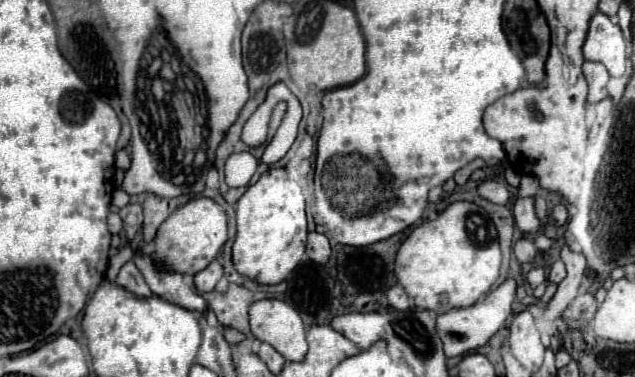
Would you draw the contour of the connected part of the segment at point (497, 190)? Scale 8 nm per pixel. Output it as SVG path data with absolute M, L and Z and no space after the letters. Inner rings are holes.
M482 181L482 183L478 185L478 193L480 193L484 199L488 199L488 201L492 201L492 203L496 203L496 205L506 205L508 199L510 199L508 189L506 189L502 183L496 183L496 181Z

